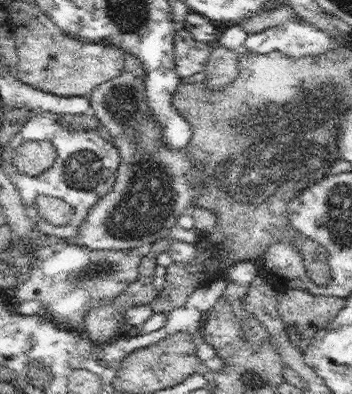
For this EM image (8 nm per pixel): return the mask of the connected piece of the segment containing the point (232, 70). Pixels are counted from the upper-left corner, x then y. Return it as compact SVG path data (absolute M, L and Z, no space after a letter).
M218 41L214 44L204 72L207 79L204 83L211 90L219 90L233 83L239 71L240 50L227 49Z

